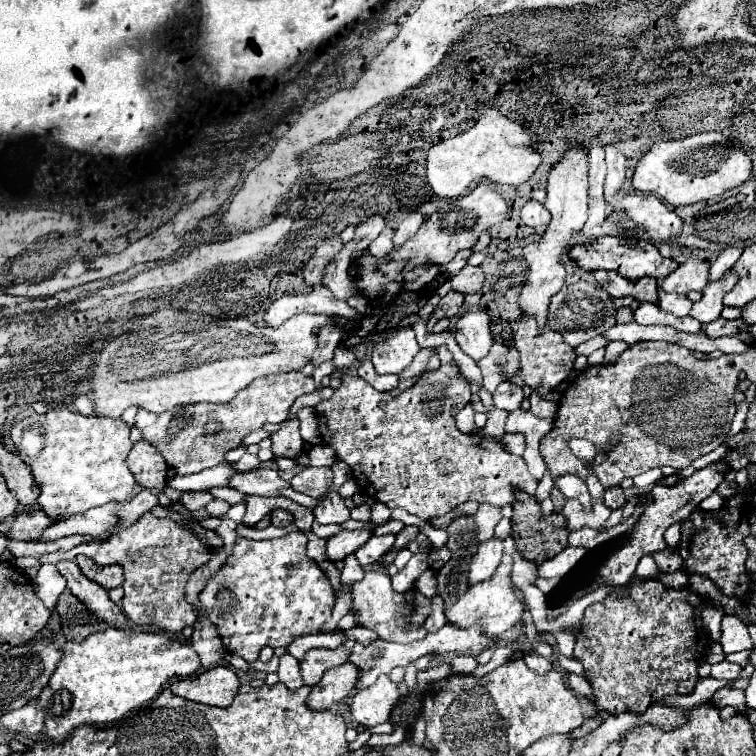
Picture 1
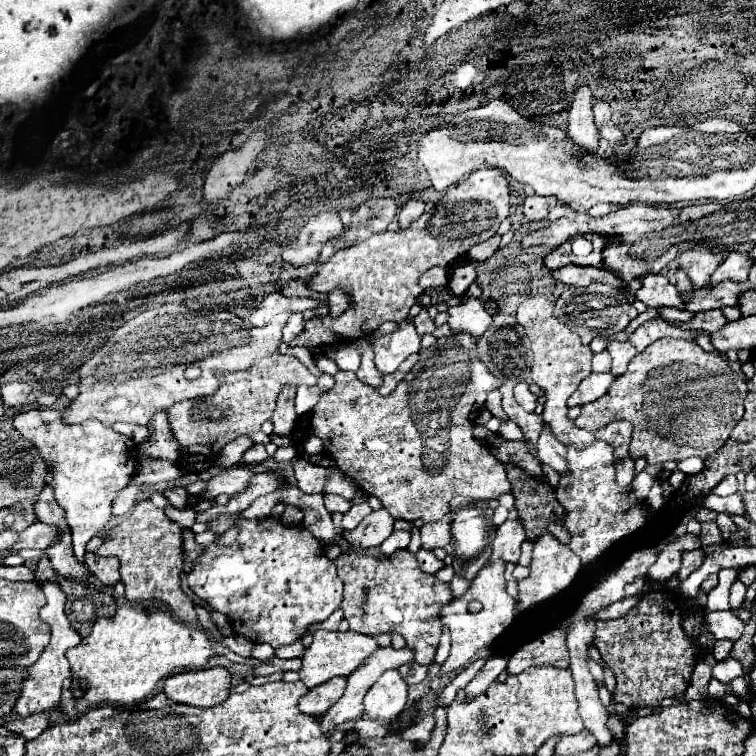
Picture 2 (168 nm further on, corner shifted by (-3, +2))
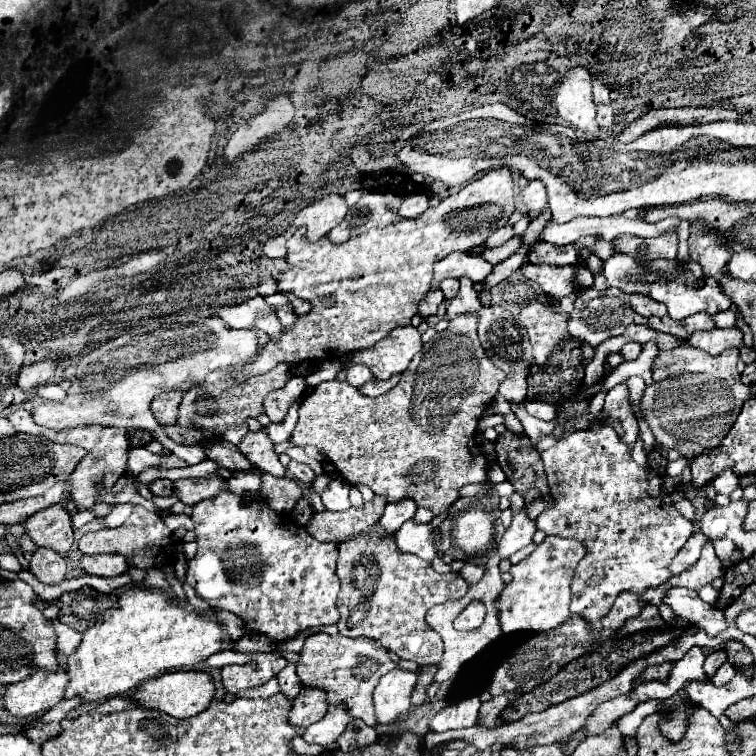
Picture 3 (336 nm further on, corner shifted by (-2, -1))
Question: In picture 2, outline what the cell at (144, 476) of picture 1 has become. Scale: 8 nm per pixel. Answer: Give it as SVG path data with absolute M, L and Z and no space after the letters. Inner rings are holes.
M166 410L156 412L152 416L148 428L150 428L150 438L148 438L148 442L140 444L140 452L148 454L152 458L158 458L158 460L176 462L176 458L180 454L180 444L176 442L174 434L170 432L170 422L168 422Z

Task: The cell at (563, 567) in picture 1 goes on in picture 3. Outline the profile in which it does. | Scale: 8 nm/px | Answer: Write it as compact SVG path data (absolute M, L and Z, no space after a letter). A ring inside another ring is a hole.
M547 535L535 551L511 567L513 581L499 595L499 623L503 633L515 631L549 631L571 617L571 579L585 549L575 539Z

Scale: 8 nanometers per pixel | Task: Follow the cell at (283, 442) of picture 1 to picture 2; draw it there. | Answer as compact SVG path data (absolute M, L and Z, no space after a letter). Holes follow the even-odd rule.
M284 386L282 392L278 394L276 410L274 410L274 416L272 416L274 432L278 436L288 436L294 428L294 422L296 422L294 396L296 396L296 386Z

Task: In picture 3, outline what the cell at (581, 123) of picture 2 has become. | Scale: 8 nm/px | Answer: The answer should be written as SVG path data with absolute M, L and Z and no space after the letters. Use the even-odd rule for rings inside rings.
M573 67L565 73L561 87L555 97L559 115L577 131L589 131L597 135L599 125L595 123L595 103L591 95L591 75L585 67Z

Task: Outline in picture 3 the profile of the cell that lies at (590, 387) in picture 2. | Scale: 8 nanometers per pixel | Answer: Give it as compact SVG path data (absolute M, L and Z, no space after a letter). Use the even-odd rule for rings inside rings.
M511 405L511 409L513 409L513 413L517 415L517 419L521 421L523 429L525 429L525 435L527 435L527 439L533 443L535 449L539 447L539 443L541 443L545 437L549 437L549 435L553 433L553 429L557 427L559 419L561 419L561 421L565 419L565 417L557 417L557 419L553 419L553 421L539 421L539 419L531 417L531 415L523 409L523 405Z

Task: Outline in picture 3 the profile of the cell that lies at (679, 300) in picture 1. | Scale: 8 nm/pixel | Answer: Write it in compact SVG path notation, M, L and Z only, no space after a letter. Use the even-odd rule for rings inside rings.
M633 293L631 299L629 299L629 303L643 317L663 317L663 315L667 315L665 305L659 303L659 301L655 301L655 299L649 299L649 295L637 295L637 293Z

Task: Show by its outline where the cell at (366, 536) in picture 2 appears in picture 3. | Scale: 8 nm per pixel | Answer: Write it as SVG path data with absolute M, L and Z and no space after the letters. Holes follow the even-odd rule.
M403 499L403 501L397 501L397 503L389 503L379 519L379 527L383 533L389 533L393 535L407 519L413 517L417 505L411 501L411 499Z

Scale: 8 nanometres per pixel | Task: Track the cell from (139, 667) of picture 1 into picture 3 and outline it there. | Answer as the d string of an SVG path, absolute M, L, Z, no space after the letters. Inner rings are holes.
M127 589L119 597L119 605L115 609L107 609L93 627L89 627L83 633L83 641L77 647L77 651L69 657L69 675L71 681L67 685L65 697L81 697L83 703L101 701L107 697L131 693L141 687L143 681L161 677L171 671L181 669L195 669L205 663L205 659L225 647L225 633L221 623L201 617L189 607L181 607L177 603L167 601L169 597L159 591L147 591L147 589Z

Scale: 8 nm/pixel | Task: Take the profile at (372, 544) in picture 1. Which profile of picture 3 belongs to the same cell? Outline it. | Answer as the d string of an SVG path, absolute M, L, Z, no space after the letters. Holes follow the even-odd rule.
M405 521L401 529L395 533L397 551L413 553L425 561L433 561L437 557L437 549L431 533L433 527L429 525L417 525L413 521Z

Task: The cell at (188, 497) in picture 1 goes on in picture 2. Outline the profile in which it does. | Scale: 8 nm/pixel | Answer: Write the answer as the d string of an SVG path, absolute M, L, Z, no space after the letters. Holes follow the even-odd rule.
M164 490L164 496L168 498L168 502L172 502L172 506L176 508L186 508L188 506L188 494L186 492L170 492L170 490Z

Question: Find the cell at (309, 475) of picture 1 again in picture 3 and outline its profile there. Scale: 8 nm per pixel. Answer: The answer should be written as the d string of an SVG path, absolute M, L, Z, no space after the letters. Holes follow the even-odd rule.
M291 461L287 469L289 469L289 473L291 473L301 485L311 485L311 483L315 481L315 473L313 473L313 469L311 469L309 465L305 465L305 463Z

